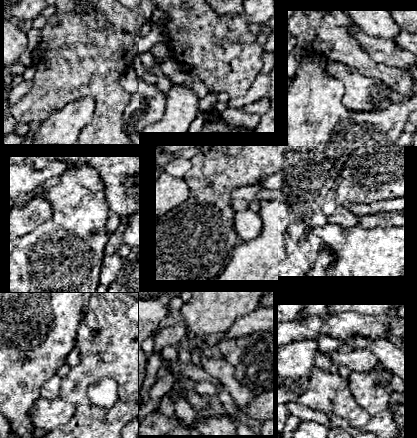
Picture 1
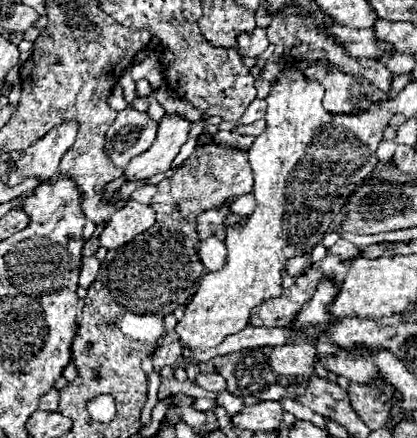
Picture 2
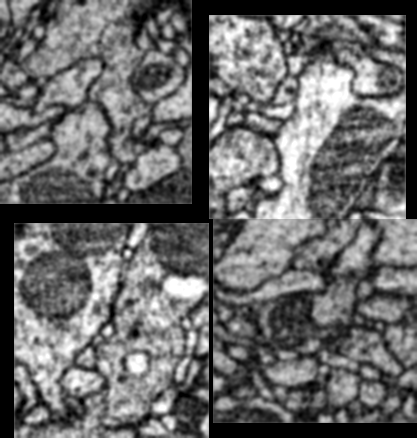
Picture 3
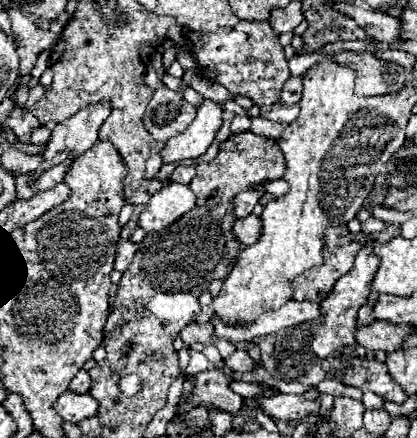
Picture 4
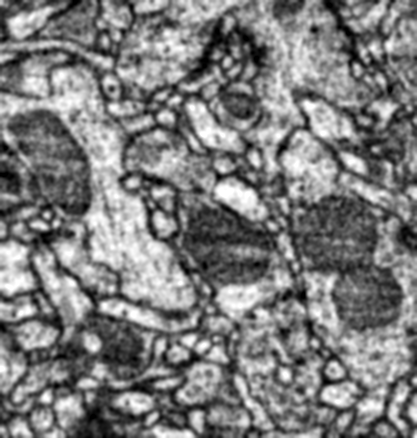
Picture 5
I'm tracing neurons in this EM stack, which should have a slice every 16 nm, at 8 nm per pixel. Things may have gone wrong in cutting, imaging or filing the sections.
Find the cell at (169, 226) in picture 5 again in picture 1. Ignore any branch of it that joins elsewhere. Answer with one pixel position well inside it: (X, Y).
(248, 223)

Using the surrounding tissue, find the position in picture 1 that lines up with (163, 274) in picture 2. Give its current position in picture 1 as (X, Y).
(194, 249)

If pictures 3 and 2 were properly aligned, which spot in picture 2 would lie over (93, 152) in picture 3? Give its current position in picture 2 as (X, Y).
(69, 218)

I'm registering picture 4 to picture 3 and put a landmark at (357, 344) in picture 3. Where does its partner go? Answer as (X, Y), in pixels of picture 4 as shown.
(359, 373)

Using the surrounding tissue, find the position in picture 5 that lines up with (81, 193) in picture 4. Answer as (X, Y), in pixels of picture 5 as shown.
(326, 180)

